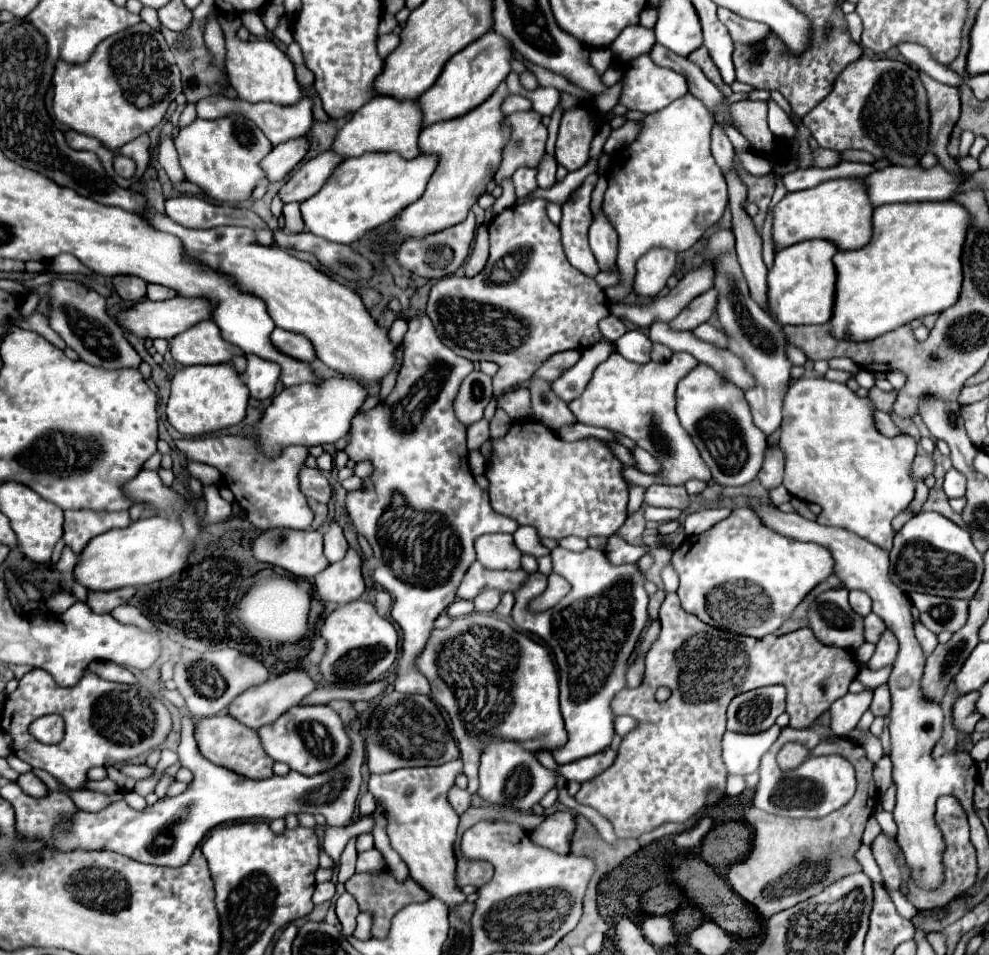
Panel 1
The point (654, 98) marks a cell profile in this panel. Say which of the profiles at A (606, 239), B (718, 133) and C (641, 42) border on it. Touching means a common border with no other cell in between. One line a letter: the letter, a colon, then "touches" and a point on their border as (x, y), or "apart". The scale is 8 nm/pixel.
A: apart
B: apart
C: touches (635, 57)

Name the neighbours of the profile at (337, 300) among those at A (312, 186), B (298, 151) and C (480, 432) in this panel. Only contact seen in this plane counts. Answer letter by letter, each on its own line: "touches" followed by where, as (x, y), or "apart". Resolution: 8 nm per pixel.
A: apart
B: apart
C: apart

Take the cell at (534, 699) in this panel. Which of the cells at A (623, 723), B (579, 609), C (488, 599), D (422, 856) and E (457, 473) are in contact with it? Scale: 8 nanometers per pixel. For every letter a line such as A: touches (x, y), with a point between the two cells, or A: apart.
A: apart
B: touches (559, 698)
C: touches (483, 612)
D: touches (462, 764)
E: touches (418, 668)

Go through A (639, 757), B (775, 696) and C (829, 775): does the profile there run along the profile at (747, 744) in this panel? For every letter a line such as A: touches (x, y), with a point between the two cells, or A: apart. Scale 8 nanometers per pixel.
A: touches (721, 754)
B: touches (753, 733)
C: touches (766, 751)

